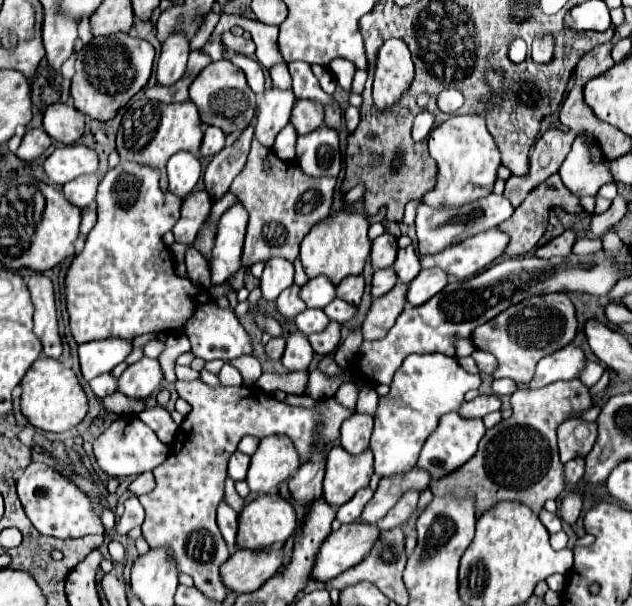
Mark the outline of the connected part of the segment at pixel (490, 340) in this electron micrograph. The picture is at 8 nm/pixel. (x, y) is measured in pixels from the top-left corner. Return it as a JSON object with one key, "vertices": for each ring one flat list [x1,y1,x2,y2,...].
{"vertices":[[551,293,529,299,529,305,525,303,511,305,485,325,479,325,473,331,471,341,475,349,495,355,497,369,493,371,493,379,509,377,517,383,529,383,531,377,535,375,535,365,539,363,539,359,571,345,575,333,577,333,577,317,569,295]]}

